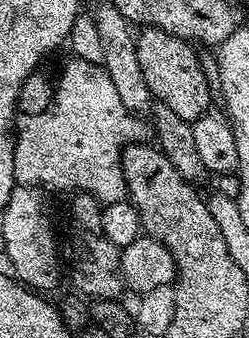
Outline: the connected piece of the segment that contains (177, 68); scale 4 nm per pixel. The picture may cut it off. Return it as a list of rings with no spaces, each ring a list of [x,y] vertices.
[[[153,28],[139,29],[134,47],[140,60],[140,72],[144,72],[144,80],[151,95],[159,103],[172,108],[186,122],[197,123],[210,106],[212,90],[212,83],[206,79],[199,51],[183,38]]]

